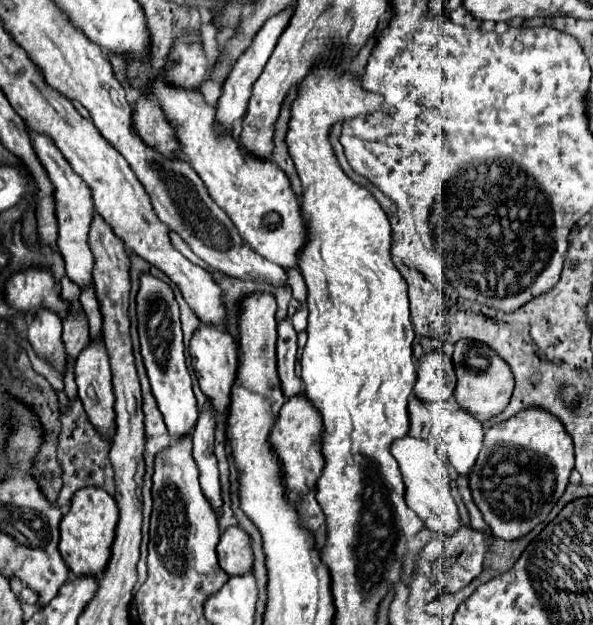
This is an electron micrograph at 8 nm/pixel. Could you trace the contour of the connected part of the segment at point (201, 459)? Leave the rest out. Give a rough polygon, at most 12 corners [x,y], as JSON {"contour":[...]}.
{"contour":[[213,407],[197,419],[193,459],[209,505],[219,513],[223,499],[213,455],[217,413]]}

